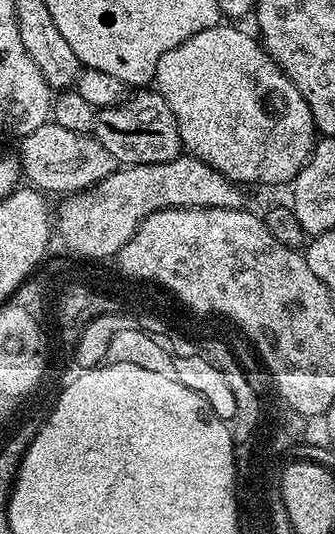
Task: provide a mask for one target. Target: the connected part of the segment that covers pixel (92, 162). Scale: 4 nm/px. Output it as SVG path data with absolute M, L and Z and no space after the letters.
M54 123L37 127L37 131L22 138L18 145L17 156L22 176L26 180L28 177L31 180L28 182L34 188L47 195L81 193L84 189L90 189L101 179L105 179L117 168L113 155L109 155L107 148L94 135L65 131L65 127Z

